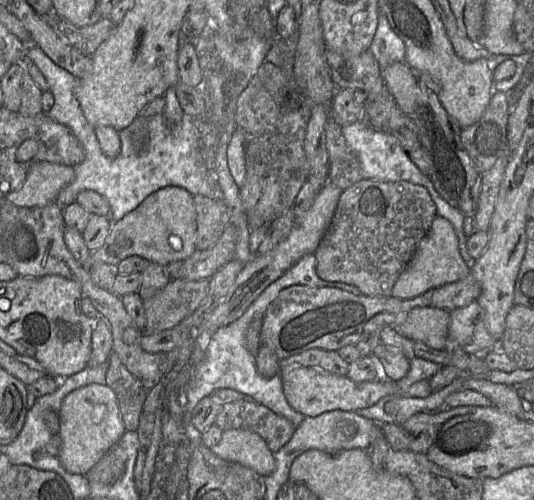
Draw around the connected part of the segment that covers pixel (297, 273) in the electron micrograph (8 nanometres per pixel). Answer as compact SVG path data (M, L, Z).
M314 254L304 255L282 276L269 284L238 319L216 330L204 344L204 349L201 349L201 361L193 368L191 378L183 395L182 427L190 443L194 443L200 438L200 433L190 423L191 410L201 399L210 396L211 393L218 389L233 389L245 394L256 403L264 405L274 413L283 416L296 428L306 417L289 405L283 393L282 380L279 374L271 378L264 378L258 374L255 366L256 358L248 350L245 340L250 323L256 318L263 318L268 305L278 296L279 292L292 285L335 287L352 294L363 295L356 286L320 279L316 274L316 257Z

